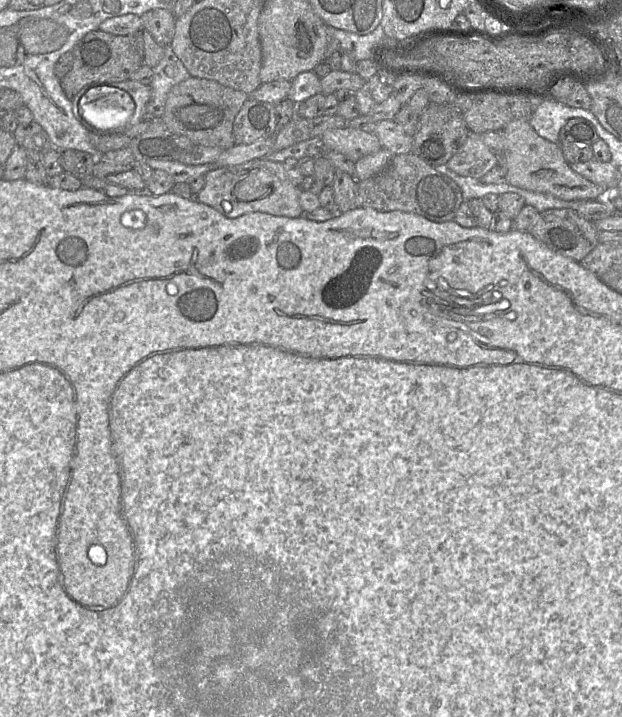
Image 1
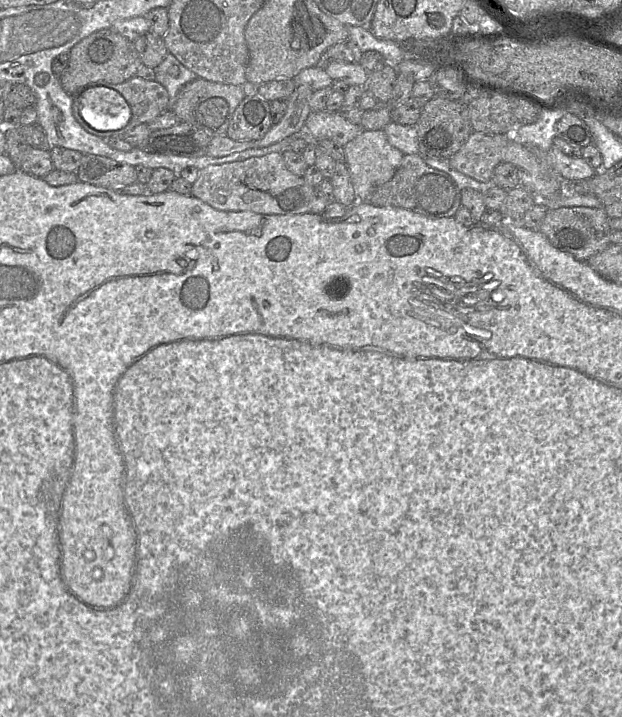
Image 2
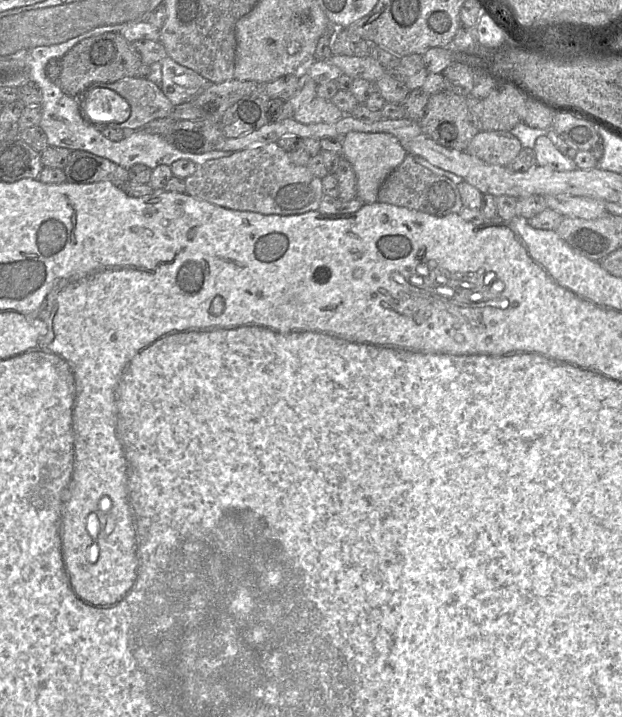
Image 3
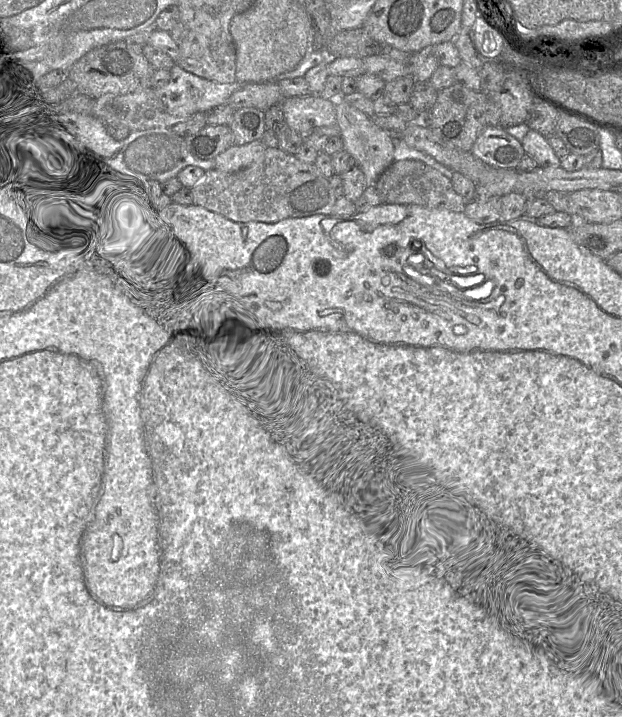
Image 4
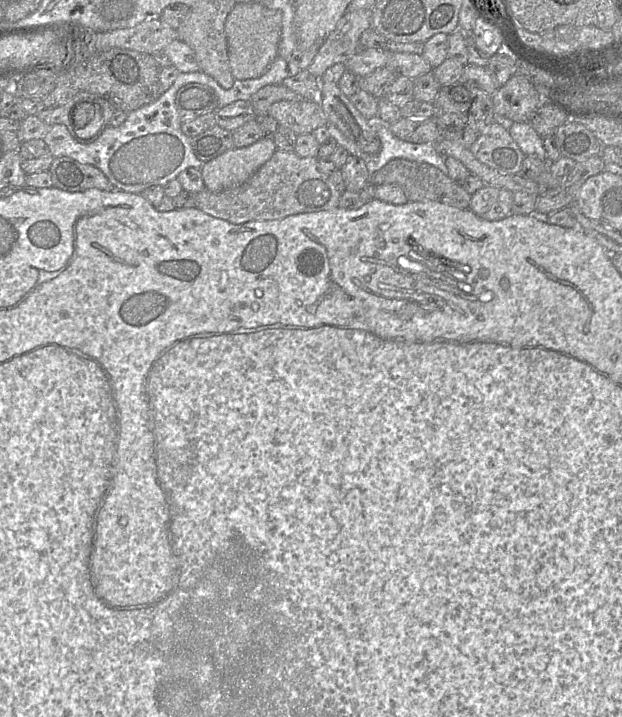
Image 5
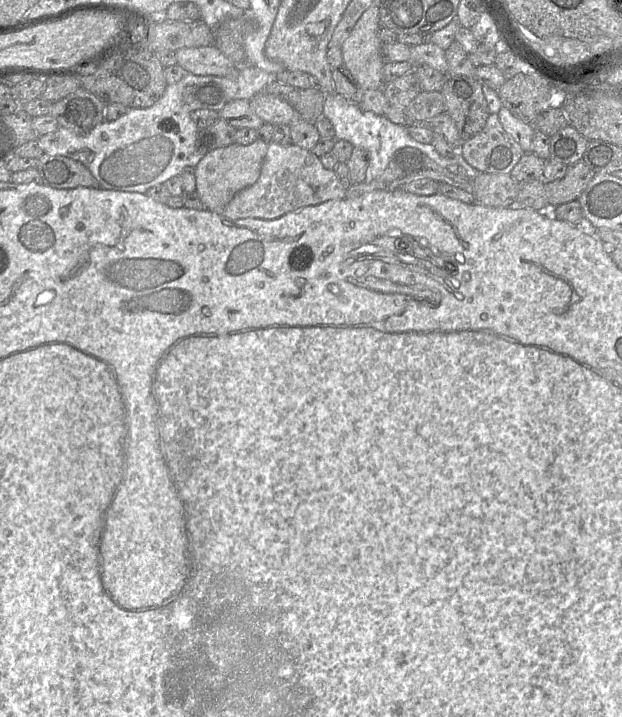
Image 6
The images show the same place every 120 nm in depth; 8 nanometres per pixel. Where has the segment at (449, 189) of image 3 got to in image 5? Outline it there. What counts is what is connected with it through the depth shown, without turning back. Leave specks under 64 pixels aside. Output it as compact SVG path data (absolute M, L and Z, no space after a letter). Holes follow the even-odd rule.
M393 159L380 170L371 175L371 184L380 186L392 184L399 186L408 201L436 201L459 209L469 209L472 195L459 183L452 180L435 166L427 163L418 163L406 159Z

